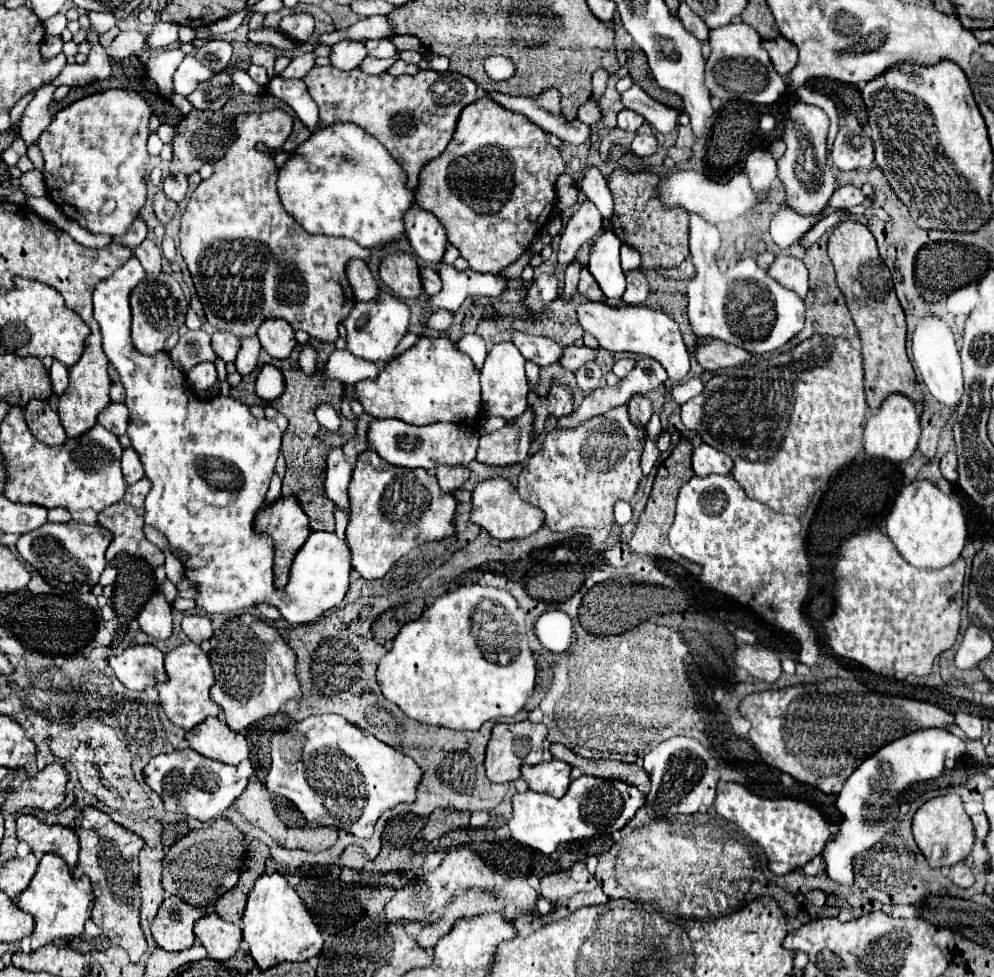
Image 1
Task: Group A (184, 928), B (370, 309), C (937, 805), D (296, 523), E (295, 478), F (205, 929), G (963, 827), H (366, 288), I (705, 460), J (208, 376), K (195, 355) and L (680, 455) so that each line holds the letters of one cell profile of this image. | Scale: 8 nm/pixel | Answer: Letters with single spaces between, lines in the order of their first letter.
A
B
C G
D
E
F
H
I
J
K
L

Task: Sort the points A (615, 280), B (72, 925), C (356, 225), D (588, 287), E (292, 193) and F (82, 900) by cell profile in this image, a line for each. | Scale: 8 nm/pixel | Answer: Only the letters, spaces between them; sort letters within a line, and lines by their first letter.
A
B F
C E
D

